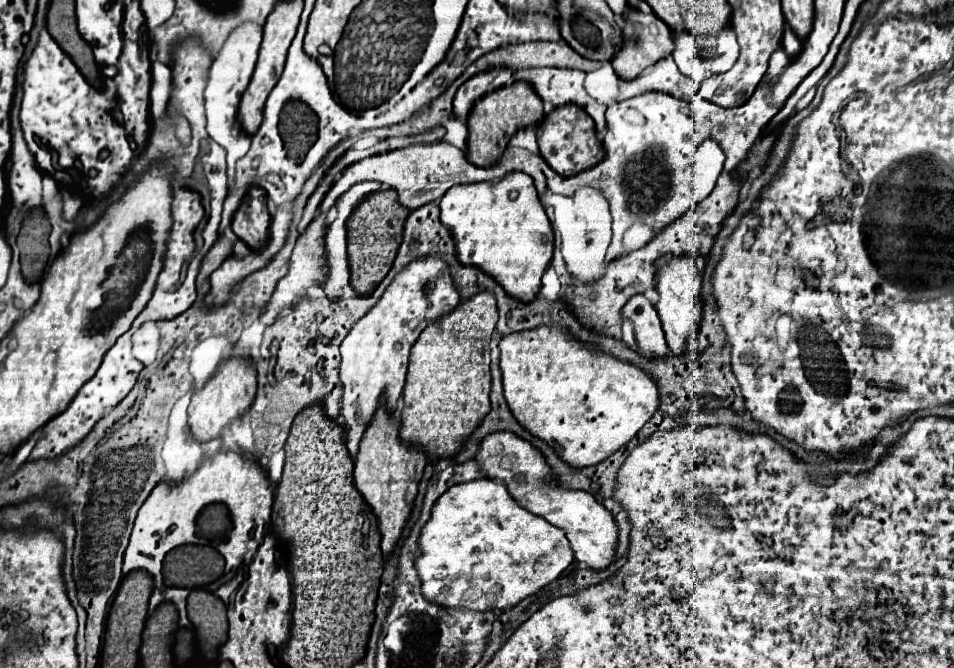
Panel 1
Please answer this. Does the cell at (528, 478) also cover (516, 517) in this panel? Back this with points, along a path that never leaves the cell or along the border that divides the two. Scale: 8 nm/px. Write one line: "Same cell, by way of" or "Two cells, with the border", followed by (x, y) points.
Two cells, with the border (486, 478), (505, 484), (512, 498), (524, 510), (544, 518), (546, 522), (563, 530), (566, 538), (569, 540), (571, 549), (574, 551), (576, 563)

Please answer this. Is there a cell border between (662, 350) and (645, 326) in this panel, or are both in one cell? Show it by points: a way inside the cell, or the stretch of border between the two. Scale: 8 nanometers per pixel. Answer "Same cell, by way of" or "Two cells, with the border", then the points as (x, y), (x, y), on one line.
Same cell, by way of (654, 338)

